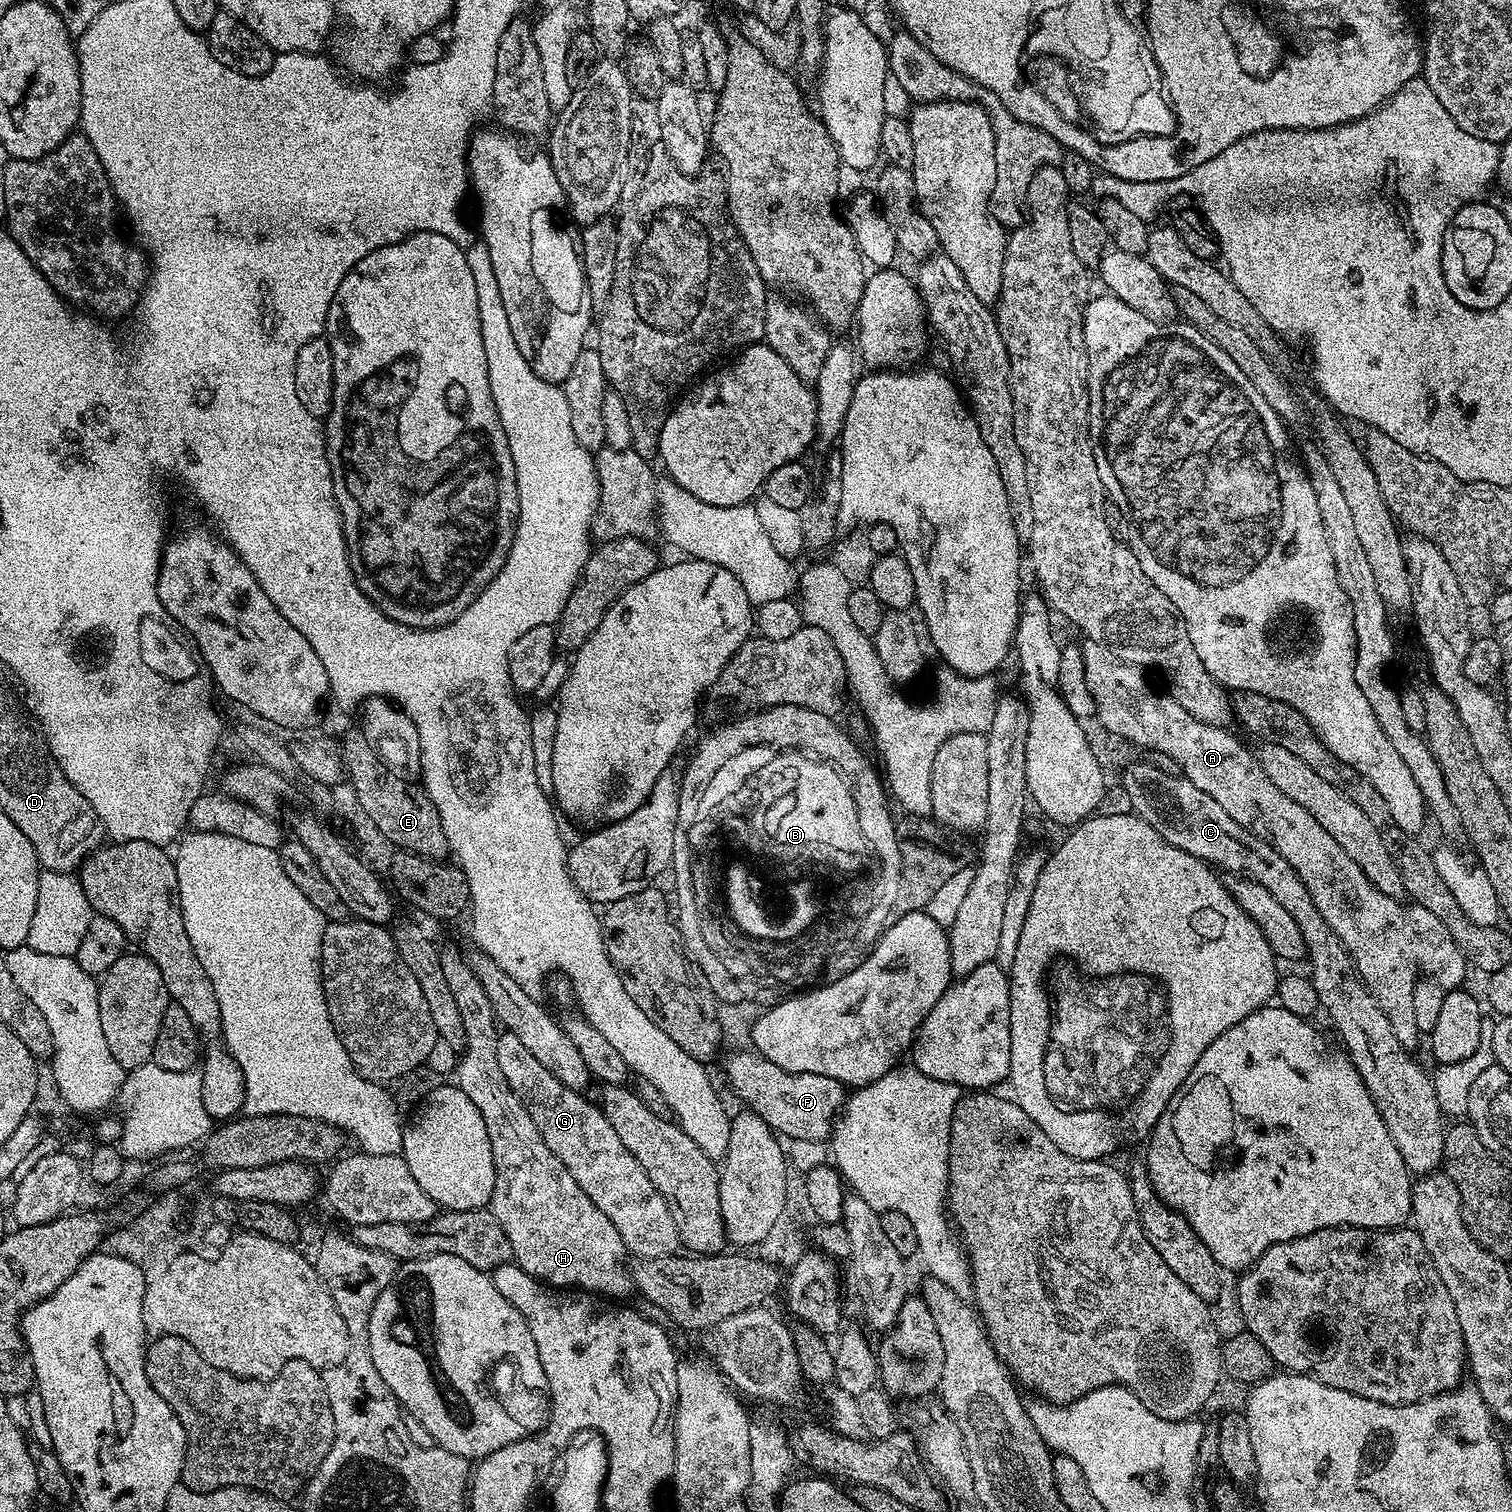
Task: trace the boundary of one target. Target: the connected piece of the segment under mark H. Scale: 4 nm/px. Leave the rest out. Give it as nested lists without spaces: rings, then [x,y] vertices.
[[[440,948],[440,961],[442,962],[442,974],[446,974],[446,982],[454,994],[454,1003],[462,1014],[462,1030],[464,1031],[464,1047],[459,1053],[460,1065],[456,1068],[454,1083],[461,1088],[478,1106],[478,1114],[482,1114],[482,1122],[486,1122],[486,1134],[490,1134],[490,1150],[492,1161],[496,1171],[496,1185],[492,1191],[492,1203],[490,1211],[502,1226],[506,1238],[512,1247],[512,1260],[526,1270],[536,1280],[542,1280],[545,1284],[561,1290],[583,1290],[588,1294],[599,1294],[604,1298],[616,1298],[612,1296],[633,1295],[634,1285],[630,1275],[629,1265],[624,1265],[626,1249],[622,1242],[622,1234],[614,1230],[614,1222],[582,1194],[582,1186],[574,1182],[570,1170],[558,1162],[558,1158],[546,1146],[542,1134],[538,1134],[538,1126],[530,1118],[526,1106],[514,1094],[512,1087],[506,1082],[506,1074],[498,1067],[498,1021],[490,1000],[482,990],[478,978],[474,974],[471,963],[456,948]]]

